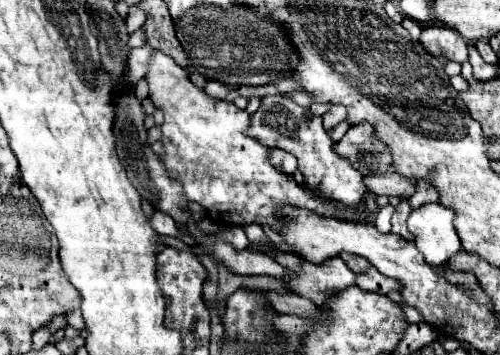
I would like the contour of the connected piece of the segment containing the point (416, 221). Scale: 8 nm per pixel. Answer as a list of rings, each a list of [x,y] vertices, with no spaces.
[[[426,203],[408,217],[408,231],[430,265],[442,267],[448,257],[460,251],[460,239],[454,229],[456,213],[442,203]]]

